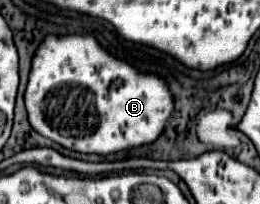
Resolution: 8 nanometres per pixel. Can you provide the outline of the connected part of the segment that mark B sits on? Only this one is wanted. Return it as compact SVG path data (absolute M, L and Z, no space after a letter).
M49 35L33 57L29 83L25 91L25 107L27 107L29 123L39 135L79 153L109 155L121 149L131 149L143 143L153 143L161 135L173 111L173 97L167 85L157 75L139 73L125 61L105 51L91 35L87 37Z

